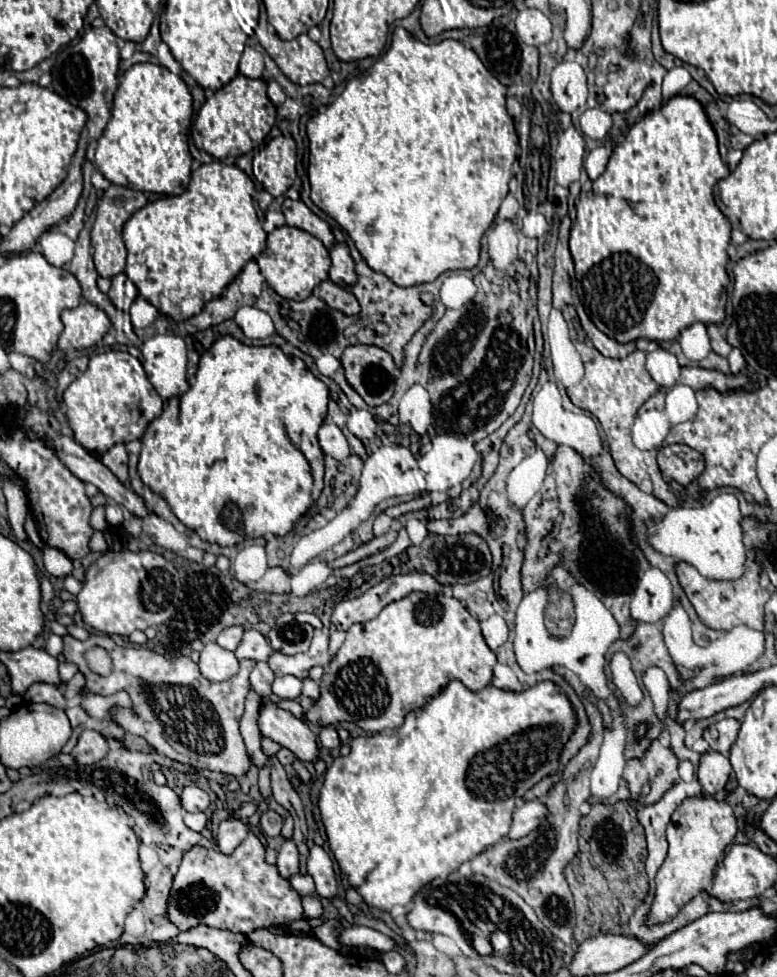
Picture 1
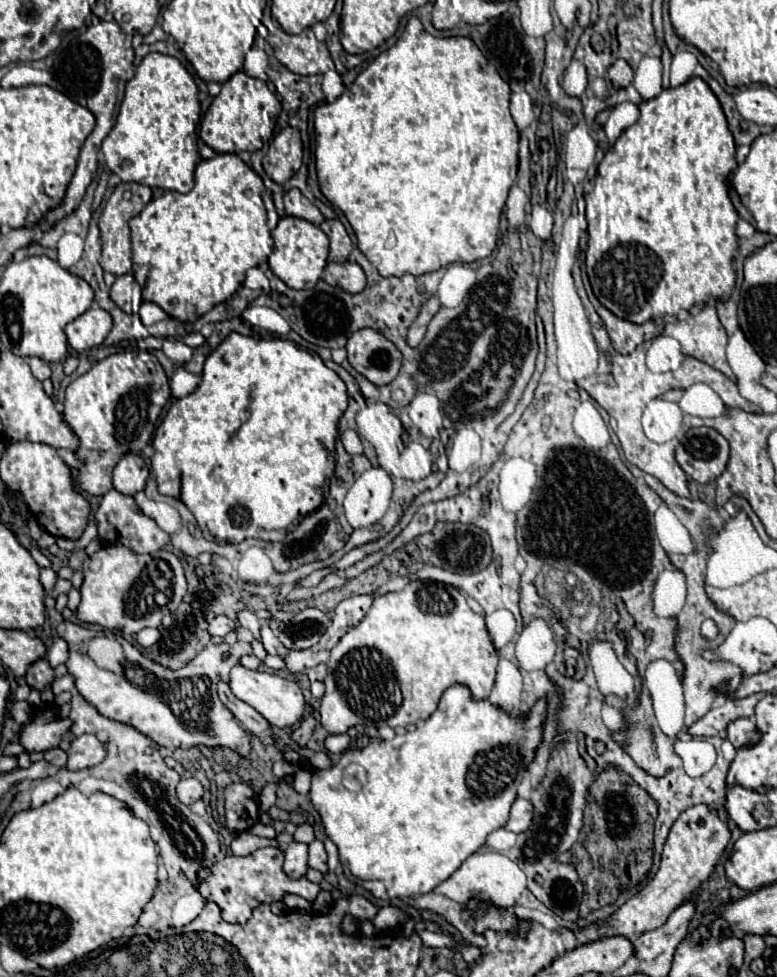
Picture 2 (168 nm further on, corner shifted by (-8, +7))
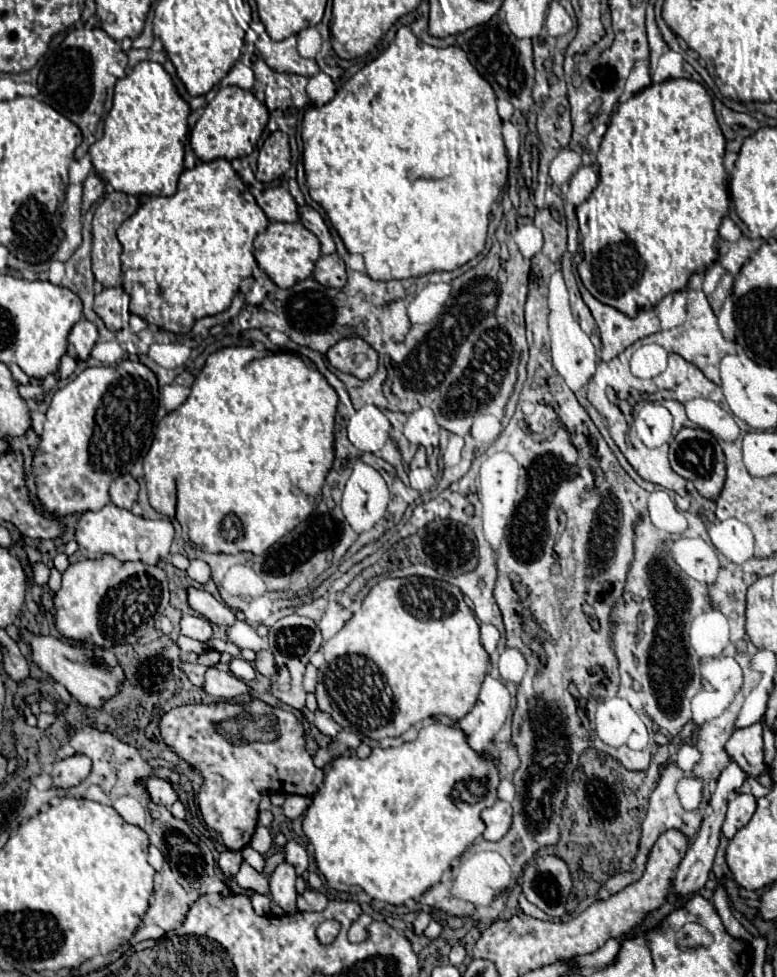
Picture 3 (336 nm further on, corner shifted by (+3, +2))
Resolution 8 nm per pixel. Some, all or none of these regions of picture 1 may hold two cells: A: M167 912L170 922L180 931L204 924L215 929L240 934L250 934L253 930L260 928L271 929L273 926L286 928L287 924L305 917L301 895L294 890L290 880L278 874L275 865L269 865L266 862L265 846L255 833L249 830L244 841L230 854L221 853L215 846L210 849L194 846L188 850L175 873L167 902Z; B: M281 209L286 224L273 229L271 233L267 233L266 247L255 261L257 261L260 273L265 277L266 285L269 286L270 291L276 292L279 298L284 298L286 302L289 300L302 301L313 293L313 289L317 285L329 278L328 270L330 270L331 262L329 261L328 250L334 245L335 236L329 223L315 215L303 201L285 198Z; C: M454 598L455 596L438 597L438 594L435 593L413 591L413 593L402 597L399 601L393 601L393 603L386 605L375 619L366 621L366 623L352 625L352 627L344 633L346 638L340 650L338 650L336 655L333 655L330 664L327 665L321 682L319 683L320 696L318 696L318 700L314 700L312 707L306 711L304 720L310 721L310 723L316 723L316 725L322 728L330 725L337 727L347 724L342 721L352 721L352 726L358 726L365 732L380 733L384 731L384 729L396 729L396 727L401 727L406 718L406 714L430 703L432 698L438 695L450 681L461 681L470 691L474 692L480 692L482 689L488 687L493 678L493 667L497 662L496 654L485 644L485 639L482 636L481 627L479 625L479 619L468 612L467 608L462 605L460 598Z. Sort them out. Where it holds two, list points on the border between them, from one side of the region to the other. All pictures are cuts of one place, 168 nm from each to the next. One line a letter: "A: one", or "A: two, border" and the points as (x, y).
A: one
B: two, border (286, 224), (297, 226), (313, 234), (328, 248)
C: one

